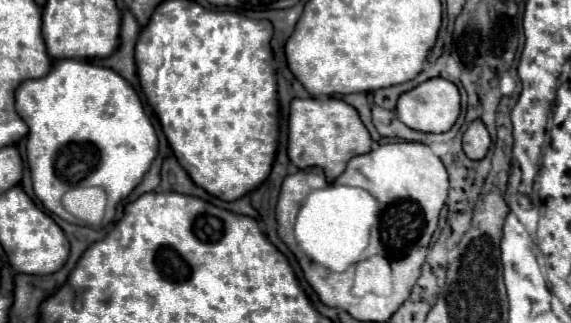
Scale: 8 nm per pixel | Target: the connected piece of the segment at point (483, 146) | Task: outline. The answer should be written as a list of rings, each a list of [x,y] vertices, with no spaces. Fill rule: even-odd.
[[[474,120],[468,130],[464,132],[464,152],[470,160],[482,160],[490,148],[490,134],[486,130],[486,126],[480,120]]]

